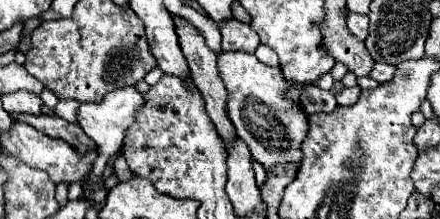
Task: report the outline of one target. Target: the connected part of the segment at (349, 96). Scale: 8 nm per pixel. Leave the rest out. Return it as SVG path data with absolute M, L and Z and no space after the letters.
M358 85L352 89L342 89L342 93L336 95L338 105L354 105L354 101L358 101L358 97L360 97L360 91L362 89Z

